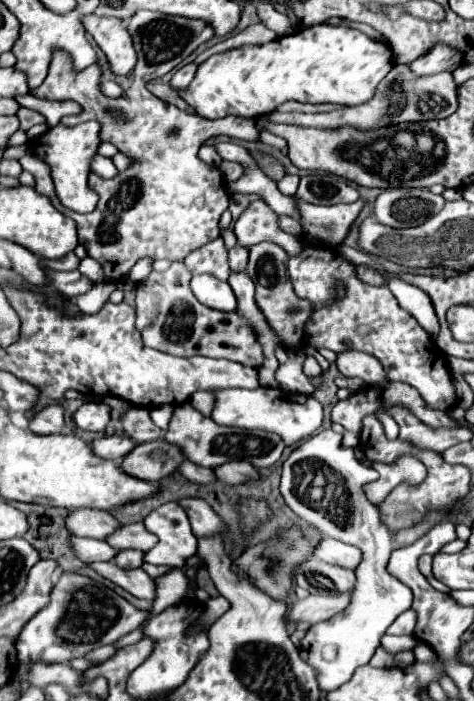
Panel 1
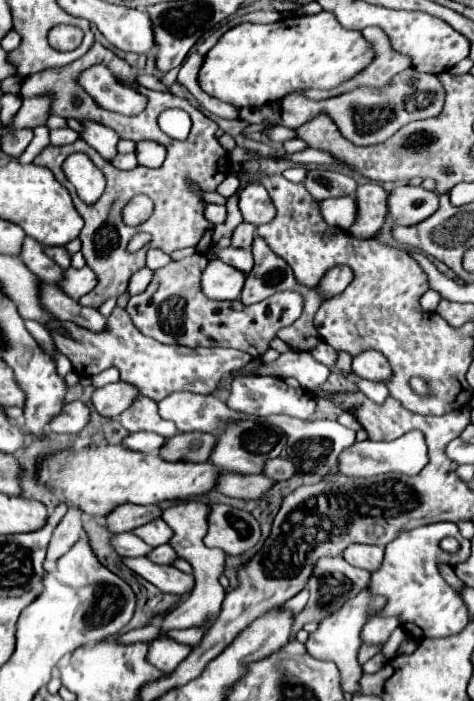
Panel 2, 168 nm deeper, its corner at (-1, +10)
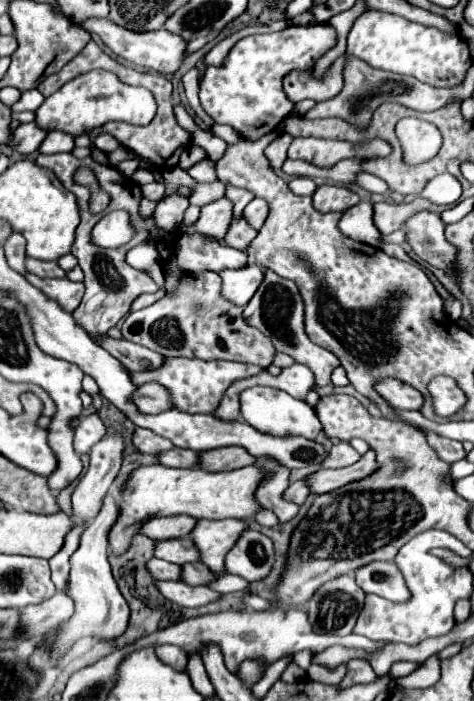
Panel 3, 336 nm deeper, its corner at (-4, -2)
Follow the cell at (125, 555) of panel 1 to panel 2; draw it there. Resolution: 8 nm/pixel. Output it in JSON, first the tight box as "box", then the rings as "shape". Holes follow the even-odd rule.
{"box":[148,544,180,564],"shape":[[[164,544],[164,546],[154,548],[154,552],[148,558],[154,560],[156,564],[174,564],[180,556],[174,552],[174,548],[170,544]]]}

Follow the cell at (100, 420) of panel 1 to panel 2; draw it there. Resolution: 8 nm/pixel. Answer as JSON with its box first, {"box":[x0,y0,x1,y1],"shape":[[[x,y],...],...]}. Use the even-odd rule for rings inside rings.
{"box":[92,382,140,416],"shape":[[[116,382],[116,384],[108,384],[104,388],[98,388],[92,396],[94,408],[98,410],[98,414],[102,416],[118,416],[122,414],[126,408],[130,408],[130,404],[140,396],[140,390],[128,382]]]}

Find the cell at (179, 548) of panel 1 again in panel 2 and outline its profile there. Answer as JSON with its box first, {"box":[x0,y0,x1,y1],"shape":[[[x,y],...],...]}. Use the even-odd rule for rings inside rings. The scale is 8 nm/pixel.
{"box":[162,500,226,630],"shape":[[[198,500],[178,502],[176,506],[166,508],[164,514],[162,514],[166,524],[170,524],[170,528],[174,528],[174,540],[170,540],[170,546],[184,560],[188,560],[192,564],[194,578],[196,578],[194,592],[178,608],[174,608],[174,612],[170,612],[170,616],[166,616],[166,620],[162,622],[164,630],[194,628],[194,626],[208,630],[220,614],[220,606],[222,606],[222,600],[226,596],[226,590],[220,586],[218,578],[222,576],[224,566],[226,566],[226,552],[206,548],[206,544],[204,544],[204,536],[208,532],[208,514],[210,514],[210,506],[204,504],[204,502],[198,502]]]}

